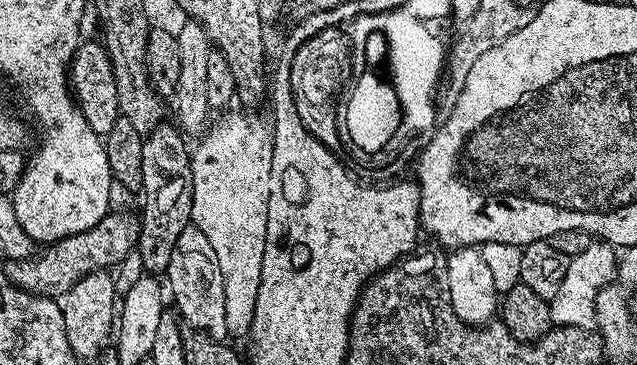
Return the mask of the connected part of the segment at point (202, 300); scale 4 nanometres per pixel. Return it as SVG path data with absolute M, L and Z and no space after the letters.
M188 225L177 237L177 245L171 254L171 260L165 272L165 278L171 282L169 295L175 298L179 311L183 314L182 322L188 328L201 331L210 339L220 341L228 338L225 325L225 285L221 277L221 265L217 265L217 253L213 253L213 245L209 245L205 233L194 225Z

